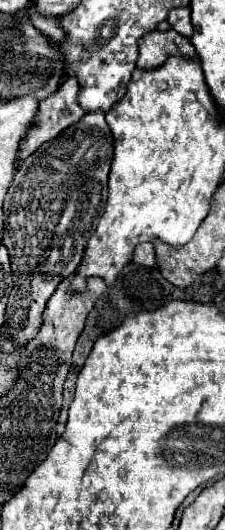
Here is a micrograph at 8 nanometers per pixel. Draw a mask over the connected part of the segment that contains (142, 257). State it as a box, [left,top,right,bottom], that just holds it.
[132,244,158,268]

